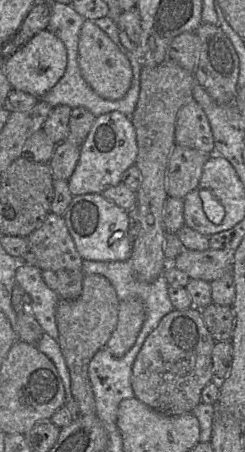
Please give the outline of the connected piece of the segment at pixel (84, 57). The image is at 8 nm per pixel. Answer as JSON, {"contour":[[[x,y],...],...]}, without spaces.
{"contour":[[[85,20],[78,44],[78,63],[83,78],[102,98],[118,100],[132,83],[132,67],[127,55],[93,21]]]}

